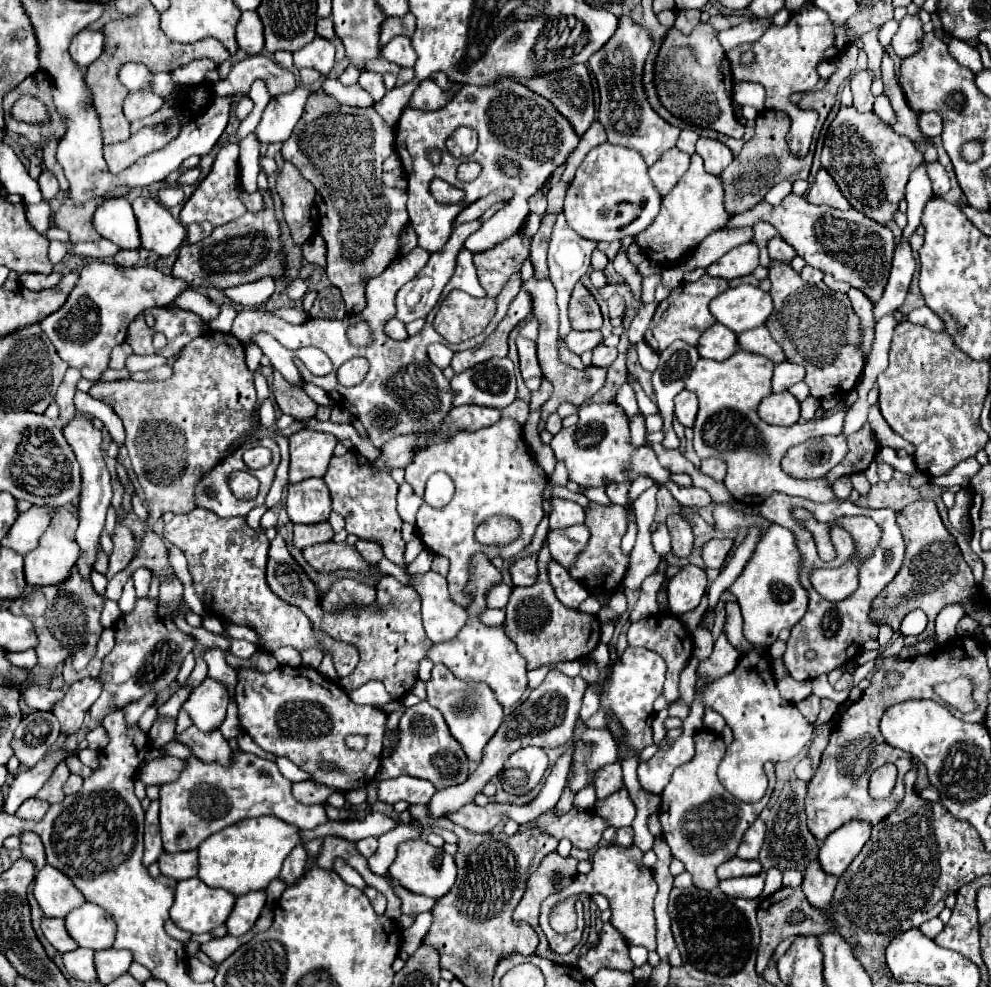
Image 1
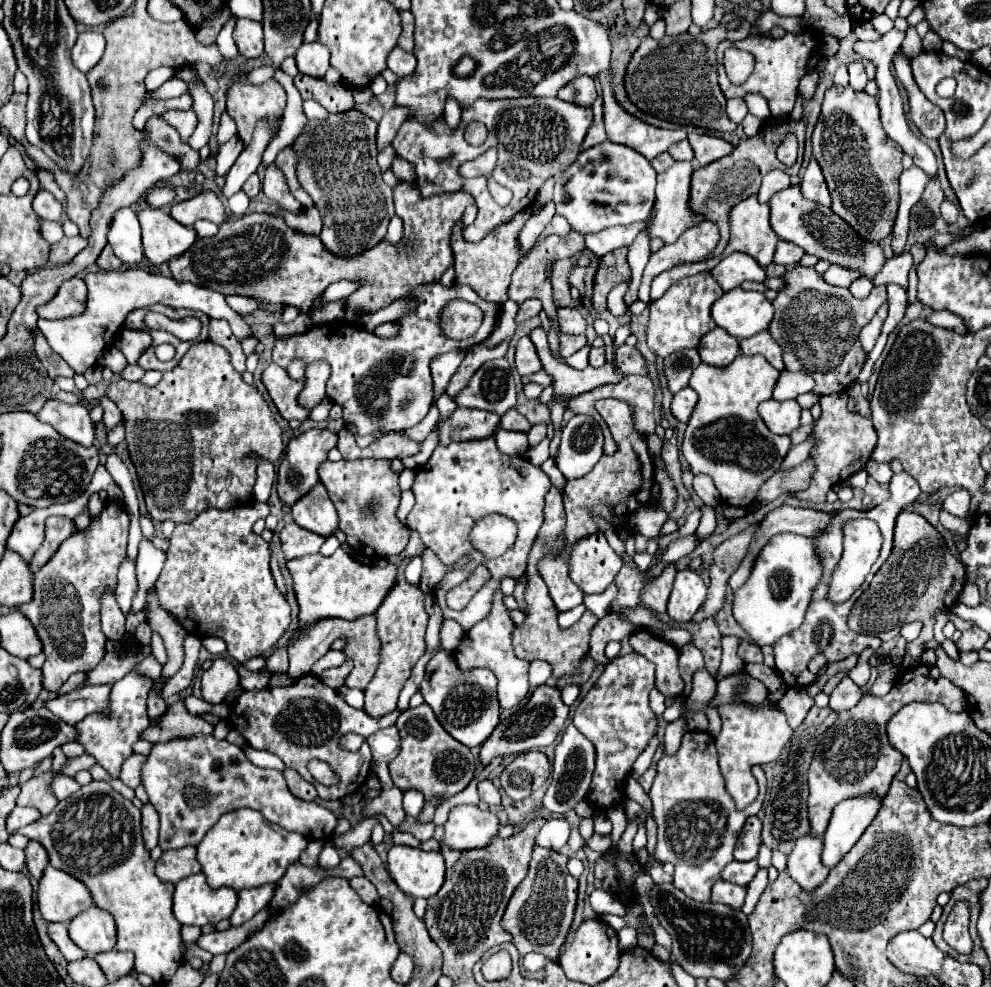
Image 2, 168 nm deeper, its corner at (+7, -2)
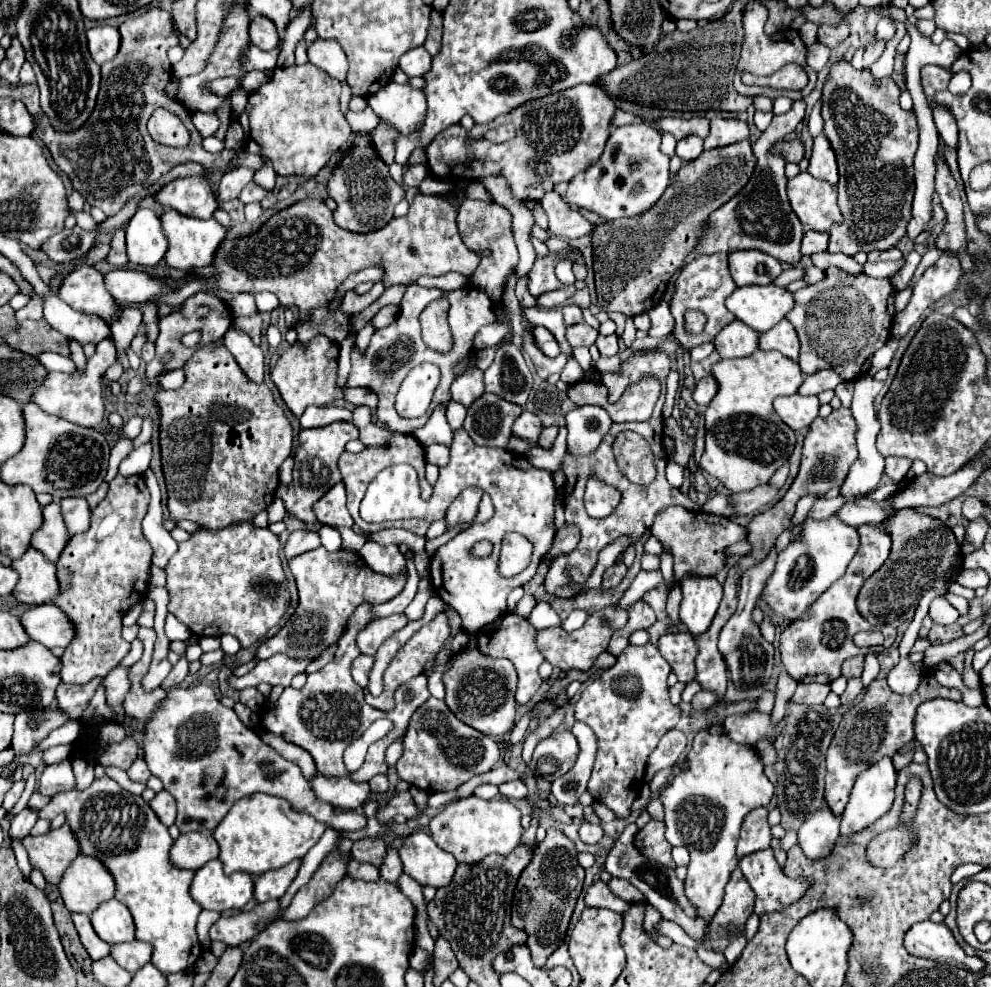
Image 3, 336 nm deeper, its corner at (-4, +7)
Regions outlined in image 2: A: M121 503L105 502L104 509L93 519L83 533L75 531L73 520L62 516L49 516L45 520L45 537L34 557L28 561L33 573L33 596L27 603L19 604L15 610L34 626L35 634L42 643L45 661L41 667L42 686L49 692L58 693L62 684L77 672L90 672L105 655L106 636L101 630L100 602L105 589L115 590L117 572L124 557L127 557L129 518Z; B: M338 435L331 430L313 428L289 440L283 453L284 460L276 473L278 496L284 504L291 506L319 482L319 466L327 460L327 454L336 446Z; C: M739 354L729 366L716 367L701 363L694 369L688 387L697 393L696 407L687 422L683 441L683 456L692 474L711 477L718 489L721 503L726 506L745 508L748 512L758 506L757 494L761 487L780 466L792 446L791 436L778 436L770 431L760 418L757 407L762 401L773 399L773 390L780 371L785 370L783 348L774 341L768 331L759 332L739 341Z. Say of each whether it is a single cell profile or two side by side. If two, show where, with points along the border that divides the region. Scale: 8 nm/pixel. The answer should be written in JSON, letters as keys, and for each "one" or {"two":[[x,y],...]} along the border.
{"A":{"two":[[75,531],[60,545],[48,561],[33,573]]},"B":"one","C":{"two":[[739,353],[761,355],[779,371]]}}

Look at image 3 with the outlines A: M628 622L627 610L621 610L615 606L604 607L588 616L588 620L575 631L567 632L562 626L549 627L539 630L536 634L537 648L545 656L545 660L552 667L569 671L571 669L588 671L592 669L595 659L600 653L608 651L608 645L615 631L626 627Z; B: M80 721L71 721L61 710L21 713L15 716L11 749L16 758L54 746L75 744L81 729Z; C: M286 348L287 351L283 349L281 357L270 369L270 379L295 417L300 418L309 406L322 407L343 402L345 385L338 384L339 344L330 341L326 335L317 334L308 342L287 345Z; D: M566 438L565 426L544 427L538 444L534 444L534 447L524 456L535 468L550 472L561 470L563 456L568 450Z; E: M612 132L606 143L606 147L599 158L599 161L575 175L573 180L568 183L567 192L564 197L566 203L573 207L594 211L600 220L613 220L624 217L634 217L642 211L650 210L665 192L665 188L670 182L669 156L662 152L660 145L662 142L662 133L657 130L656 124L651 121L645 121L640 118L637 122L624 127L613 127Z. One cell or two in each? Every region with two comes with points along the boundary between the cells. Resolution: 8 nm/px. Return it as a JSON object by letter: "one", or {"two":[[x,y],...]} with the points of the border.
{"A":"one","B":{"two":[[70,720],[55,728],[34,749]]},"C":"one","D":{"two":[[558,428],[553,443],[549,448],[544,449],[538,443]]},"E":"one"}

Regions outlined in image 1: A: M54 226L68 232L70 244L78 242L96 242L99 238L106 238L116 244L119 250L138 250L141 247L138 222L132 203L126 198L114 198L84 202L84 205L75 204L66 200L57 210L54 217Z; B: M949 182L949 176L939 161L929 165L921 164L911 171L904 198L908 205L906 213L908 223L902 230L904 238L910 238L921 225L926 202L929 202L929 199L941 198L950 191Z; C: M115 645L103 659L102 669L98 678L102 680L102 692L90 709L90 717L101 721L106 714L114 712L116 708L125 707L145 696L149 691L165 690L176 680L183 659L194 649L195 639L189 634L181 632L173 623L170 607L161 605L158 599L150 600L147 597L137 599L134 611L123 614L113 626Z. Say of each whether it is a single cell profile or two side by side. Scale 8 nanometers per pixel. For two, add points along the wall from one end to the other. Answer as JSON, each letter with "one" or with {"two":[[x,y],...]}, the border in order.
{"A":{"two":[[99,200],[93,211],[92,225],[102,237]]},"B":{"two":[[927,165],[926,171],[935,197]]},"C":"one"}

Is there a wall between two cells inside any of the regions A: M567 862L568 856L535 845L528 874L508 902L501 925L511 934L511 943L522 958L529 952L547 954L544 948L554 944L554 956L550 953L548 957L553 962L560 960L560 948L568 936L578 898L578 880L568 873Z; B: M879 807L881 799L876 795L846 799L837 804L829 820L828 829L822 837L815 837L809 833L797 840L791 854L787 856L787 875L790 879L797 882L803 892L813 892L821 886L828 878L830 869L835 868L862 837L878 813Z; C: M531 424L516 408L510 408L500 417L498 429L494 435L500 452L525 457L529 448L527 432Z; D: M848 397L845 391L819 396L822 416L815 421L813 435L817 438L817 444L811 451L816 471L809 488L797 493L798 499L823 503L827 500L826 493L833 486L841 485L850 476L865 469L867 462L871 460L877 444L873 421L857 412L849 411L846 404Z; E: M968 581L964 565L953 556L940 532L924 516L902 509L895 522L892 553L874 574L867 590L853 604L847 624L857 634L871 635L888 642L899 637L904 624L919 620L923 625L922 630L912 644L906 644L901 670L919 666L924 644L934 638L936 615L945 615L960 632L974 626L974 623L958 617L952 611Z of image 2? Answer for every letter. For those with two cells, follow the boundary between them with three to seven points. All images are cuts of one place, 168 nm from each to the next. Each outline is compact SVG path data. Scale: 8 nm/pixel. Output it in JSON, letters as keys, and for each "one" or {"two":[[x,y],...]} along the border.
{"A":"one","B":{"two":[[821,837],[822,848],[820,858],[829,869]]},"C":{"two":[[498,428],[503,427],[505,429],[526,432]]},"D":"one","E":"one"}

